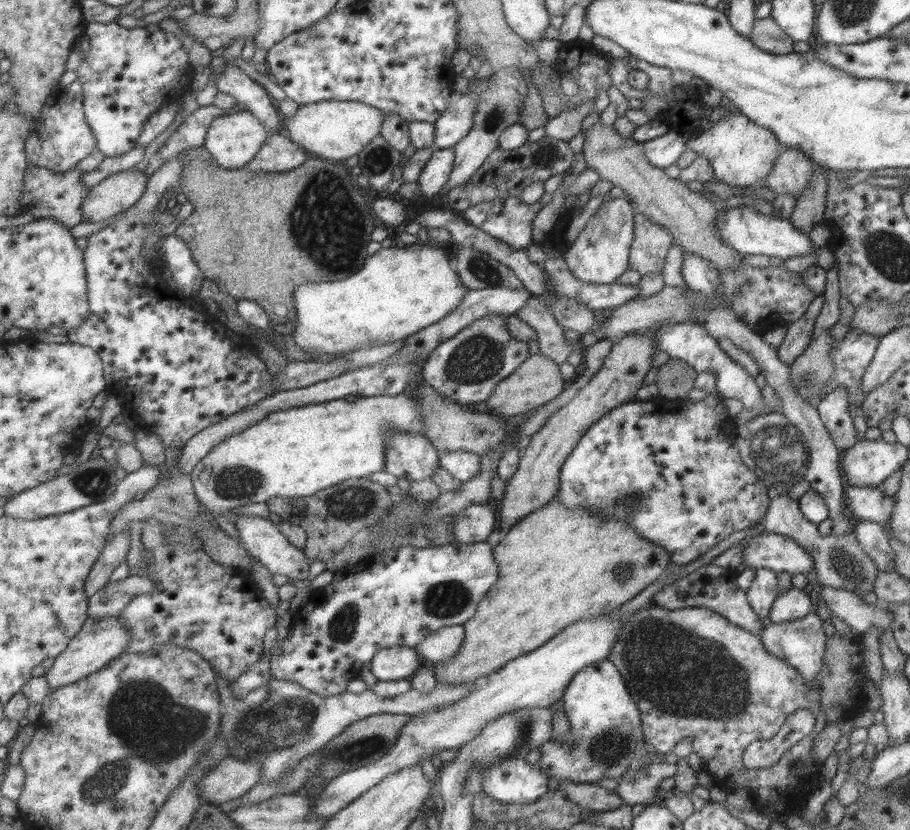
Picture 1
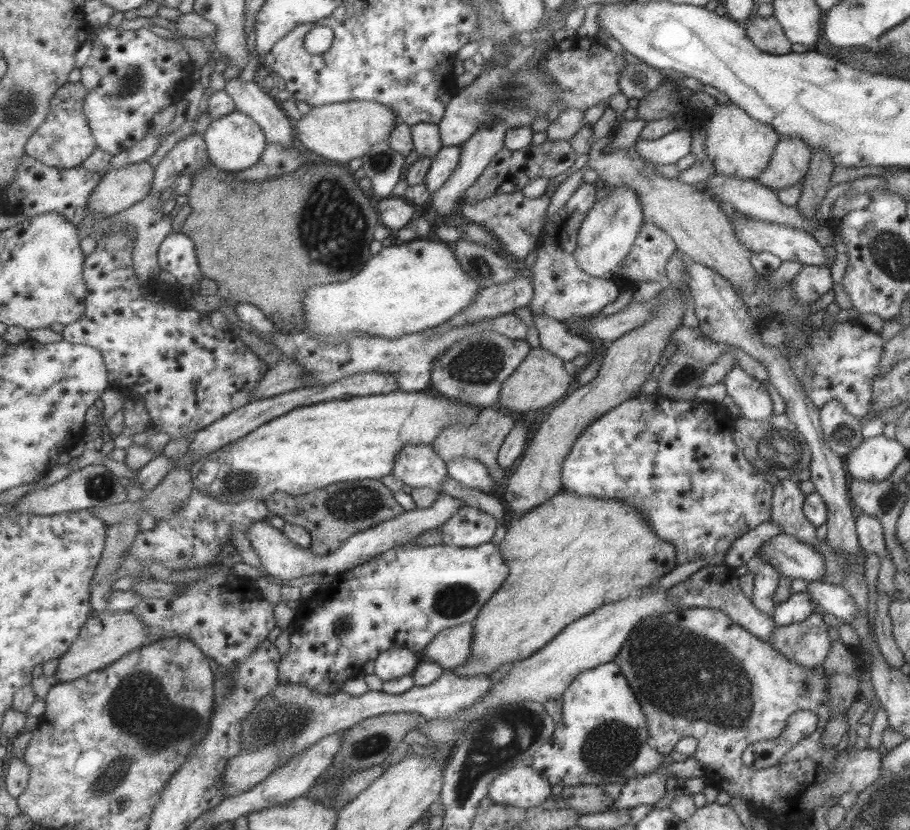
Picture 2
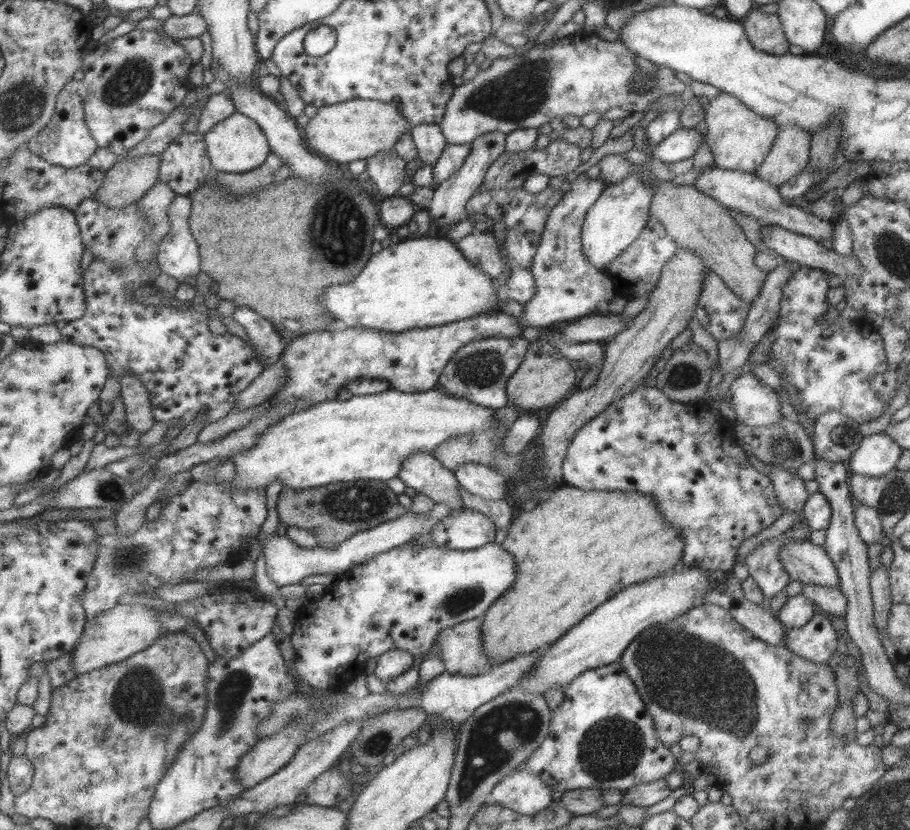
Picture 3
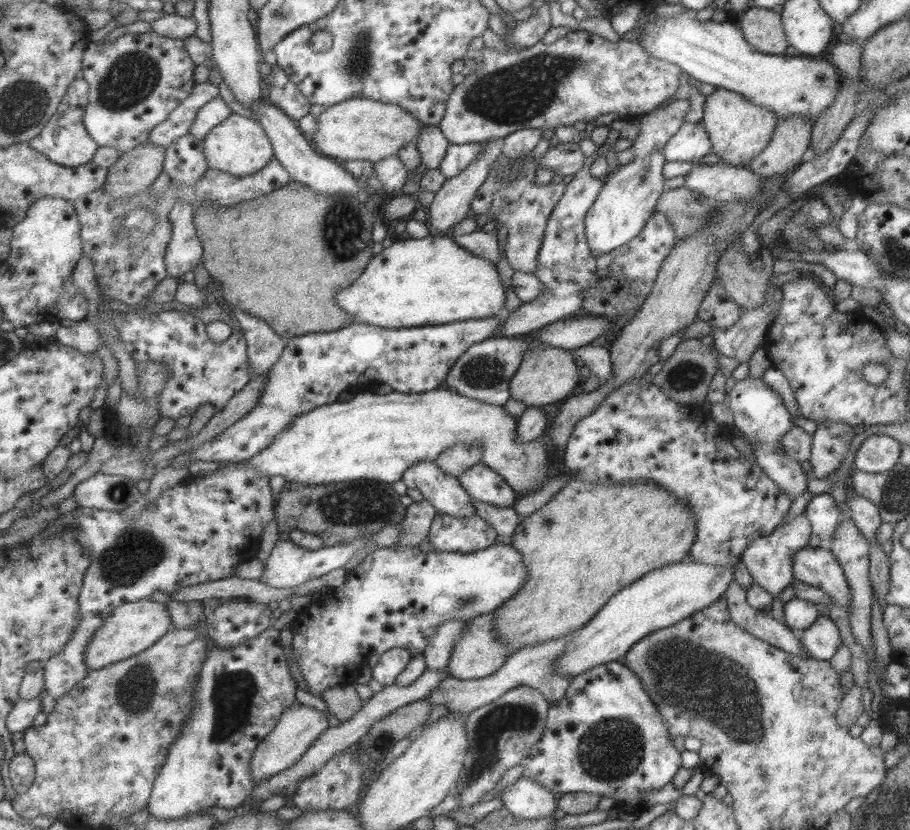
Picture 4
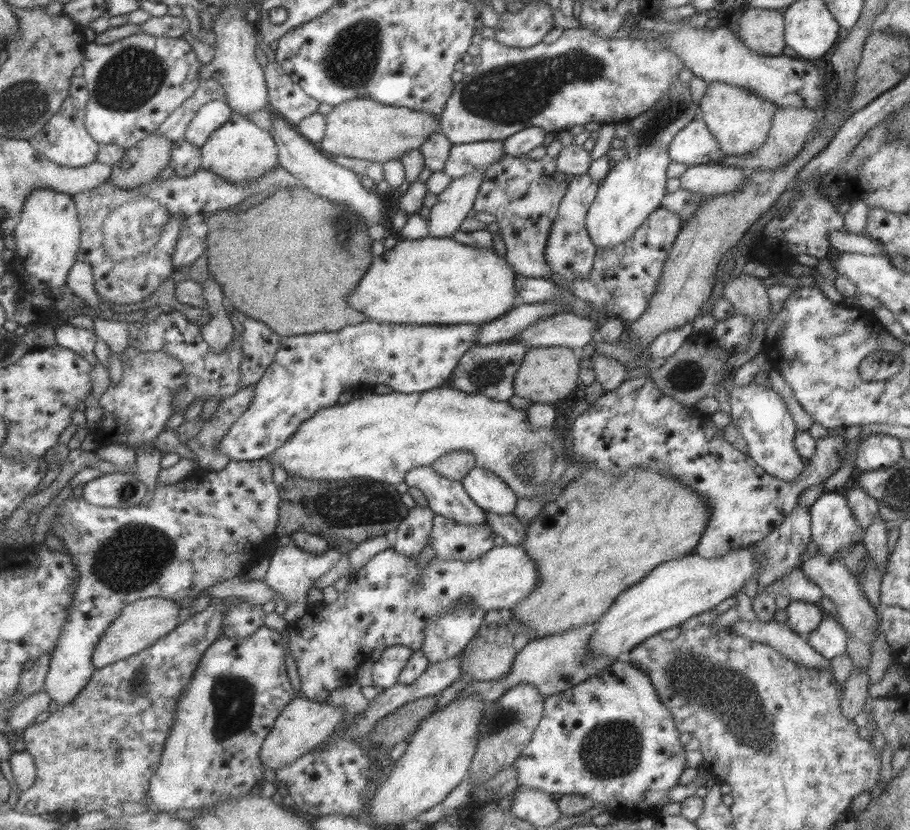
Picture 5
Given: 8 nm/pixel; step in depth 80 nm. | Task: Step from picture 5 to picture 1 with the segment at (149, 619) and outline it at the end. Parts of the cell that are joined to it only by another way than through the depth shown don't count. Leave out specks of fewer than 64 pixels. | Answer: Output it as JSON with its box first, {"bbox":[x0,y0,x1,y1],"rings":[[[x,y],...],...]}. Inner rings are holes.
{"bbox":[44,615,130,690],"rings":[[[106,615],[106,617],[97,619],[87,617],[76,636],[68,642],[68,647],[54,659],[50,667],[45,668],[44,677],[48,690],[55,690],[79,681],[87,677],[88,674],[102,669],[106,662],[112,661],[121,653],[125,653],[129,633],[130,630],[121,624],[116,616]]]}

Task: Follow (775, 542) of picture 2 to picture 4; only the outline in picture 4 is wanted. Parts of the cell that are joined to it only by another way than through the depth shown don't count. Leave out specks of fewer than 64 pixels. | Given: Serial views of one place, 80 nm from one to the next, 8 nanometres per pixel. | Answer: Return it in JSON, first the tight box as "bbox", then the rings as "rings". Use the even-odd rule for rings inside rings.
{"bbox":[791,544,850,612],"rings":[[[808,544],[796,550],[791,557],[792,578],[811,586],[820,588],[835,604],[841,605],[847,612],[850,607],[850,590],[845,580],[842,566],[837,564],[832,552],[822,546],[812,547]]]}

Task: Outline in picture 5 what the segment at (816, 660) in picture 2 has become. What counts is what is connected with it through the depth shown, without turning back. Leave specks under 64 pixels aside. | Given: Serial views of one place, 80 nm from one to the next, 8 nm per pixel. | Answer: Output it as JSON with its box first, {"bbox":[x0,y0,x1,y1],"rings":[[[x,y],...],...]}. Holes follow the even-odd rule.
{"bbox":[804,615,845,660],"rings":[[[825,615],[804,637],[809,646],[827,660],[845,652],[845,630],[833,617]]]}

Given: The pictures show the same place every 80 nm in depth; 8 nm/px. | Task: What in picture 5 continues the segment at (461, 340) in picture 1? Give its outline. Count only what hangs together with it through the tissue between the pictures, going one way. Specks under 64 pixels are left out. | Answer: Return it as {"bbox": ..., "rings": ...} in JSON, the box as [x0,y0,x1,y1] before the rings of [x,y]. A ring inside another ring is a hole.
{"bbox":[451,339,526,402],"rings":[[[515,339],[471,345],[457,361],[451,374],[451,386],[461,393],[481,394],[496,402],[506,402],[513,394],[513,378],[522,361],[526,346]]]}

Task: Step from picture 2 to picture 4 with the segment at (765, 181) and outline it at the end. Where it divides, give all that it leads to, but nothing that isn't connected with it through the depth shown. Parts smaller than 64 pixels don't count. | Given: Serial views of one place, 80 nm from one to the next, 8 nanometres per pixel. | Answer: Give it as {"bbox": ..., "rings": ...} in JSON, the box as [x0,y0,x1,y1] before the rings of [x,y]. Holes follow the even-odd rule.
{"bbox":[745,116,812,178],"rings":[[[800,116],[778,118],[767,146],[745,167],[761,178],[796,170],[808,156],[812,124]]]}

